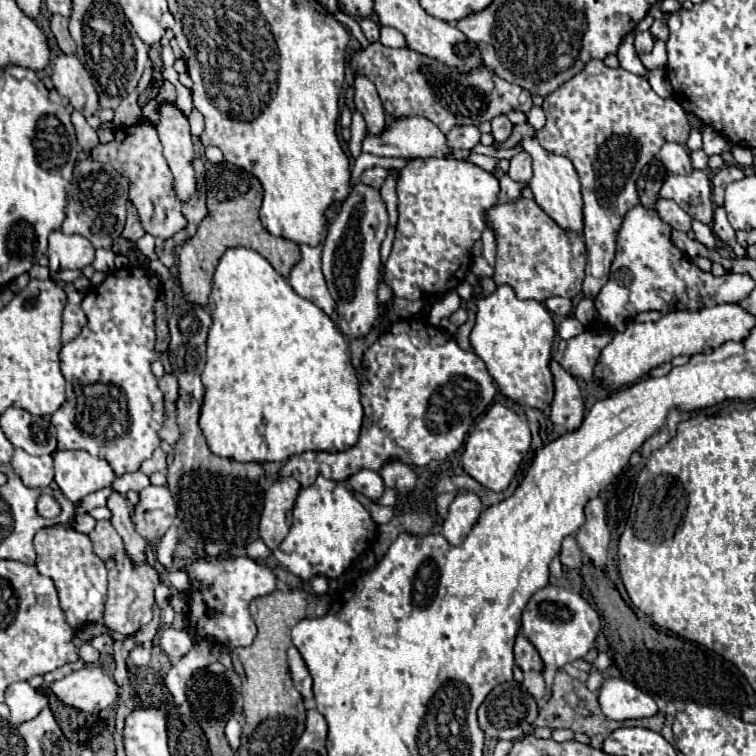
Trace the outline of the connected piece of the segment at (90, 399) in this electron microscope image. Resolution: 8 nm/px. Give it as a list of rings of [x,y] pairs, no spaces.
[[[124,267],[124,269],[116,269],[112,275],[106,277],[104,283],[100,283],[98,287],[94,287],[92,291],[86,293],[84,301],[82,301],[82,309],[88,317],[86,327],[80,331],[80,335],[76,339],[72,339],[68,345],[62,345],[60,351],[60,367],[66,379],[66,387],[68,387],[68,399],[66,403],[62,403],[62,407],[52,415],[52,425],[56,427],[58,433],[58,449],[60,451],[88,451],[94,457],[102,457],[104,461],[110,463],[112,471],[116,477],[122,477],[124,473],[132,473],[138,471],[142,461],[146,461],[148,457],[152,457],[152,451],[160,445],[160,437],[158,437],[158,429],[164,423],[164,397],[162,391],[158,387],[158,379],[154,377],[150,365],[156,359],[156,349],[154,349],[154,341],[156,341],[156,333],[154,333],[154,303],[158,299],[160,293],[160,279],[150,273],[146,267]]]

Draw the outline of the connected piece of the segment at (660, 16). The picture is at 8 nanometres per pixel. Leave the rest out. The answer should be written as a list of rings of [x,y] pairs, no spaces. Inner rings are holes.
[[[656,3],[652,9],[650,9],[650,15],[654,17],[654,23],[652,23],[652,27],[650,27],[652,37],[654,37],[654,39],[662,39],[662,41],[666,41],[666,37],[668,37],[666,15],[660,11],[660,5],[658,5],[658,3]]]

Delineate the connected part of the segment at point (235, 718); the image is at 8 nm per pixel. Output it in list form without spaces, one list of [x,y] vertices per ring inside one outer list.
[[[236,711],[232,715],[232,719],[228,721],[228,725],[226,725],[226,739],[228,739],[230,747],[232,747],[232,751],[236,751],[238,745],[240,745],[240,731],[242,731],[242,727],[240,727],[240,713]]]

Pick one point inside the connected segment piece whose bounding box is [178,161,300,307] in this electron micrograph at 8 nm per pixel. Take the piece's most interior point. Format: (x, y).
(233, 196)

